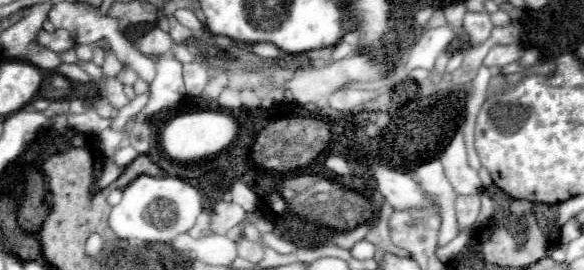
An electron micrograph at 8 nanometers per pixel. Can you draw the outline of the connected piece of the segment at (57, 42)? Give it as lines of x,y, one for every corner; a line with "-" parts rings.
57,28
55,32
45,32
45,30
39,30
37,34
37,42
49,50
53,50
55,54
61,54
65,50
71,50
75,46
75,40
71,38
69,30
63,30
63,28

